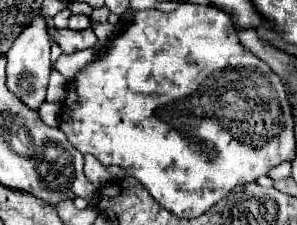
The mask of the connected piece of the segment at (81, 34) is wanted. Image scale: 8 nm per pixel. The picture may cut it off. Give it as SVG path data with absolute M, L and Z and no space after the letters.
M88 27L84 31L56 29L56 33L52 35L52 41L60 45L62 53L74 53L74 51L82 51L82 49L90 49L90 47L98 45L98 37L92 27Z

